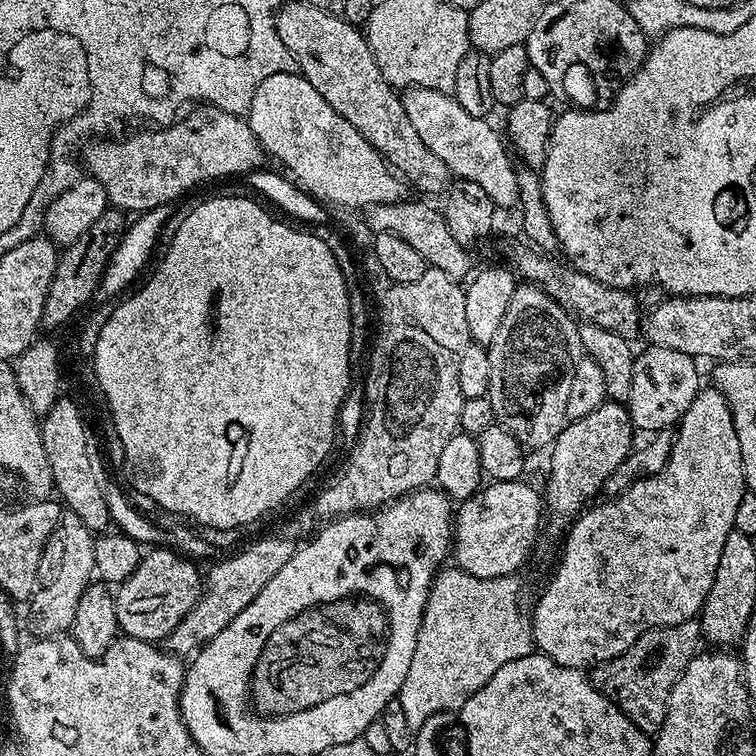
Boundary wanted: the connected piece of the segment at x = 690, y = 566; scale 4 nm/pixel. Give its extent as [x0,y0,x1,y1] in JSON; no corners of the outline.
[530,386,746,670]

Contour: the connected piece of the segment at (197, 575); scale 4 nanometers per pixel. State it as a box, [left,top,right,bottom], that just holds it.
[114,547,202,642]

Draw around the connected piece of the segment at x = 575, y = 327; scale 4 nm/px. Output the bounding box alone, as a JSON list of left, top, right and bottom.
[486,282,585,449]

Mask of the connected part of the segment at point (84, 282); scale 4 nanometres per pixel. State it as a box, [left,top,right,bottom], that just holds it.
[41,206,126,329]

